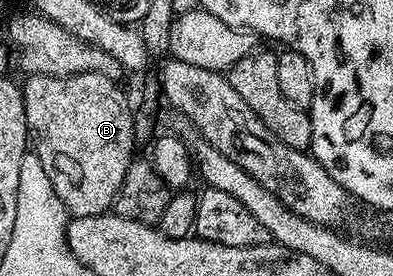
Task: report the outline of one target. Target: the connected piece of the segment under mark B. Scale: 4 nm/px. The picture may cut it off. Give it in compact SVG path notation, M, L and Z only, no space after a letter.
M101 71L92 73L76 73L75 75L40 75L31 74L27 83L21 84L26 129L33 154L40 157L40 165L44 165L44 173L48 173L48 181L52 181L52 189L56 189L56 197L65 205L73 218L96 217L107 214L110 207L122 194L126 183L126 175L135 158L134 147L134 111L132 103L114 84L111 76Z

